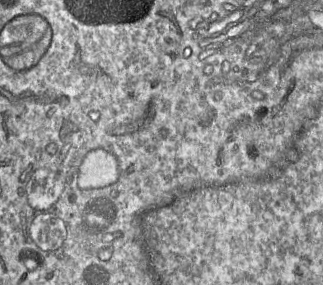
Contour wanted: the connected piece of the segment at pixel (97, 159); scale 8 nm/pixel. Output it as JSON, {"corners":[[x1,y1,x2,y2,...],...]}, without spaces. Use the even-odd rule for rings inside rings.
{"corners":[[97,148,86,154,78,173,78,184,82,189,102,188,115,183,119,178,116,157]]}

